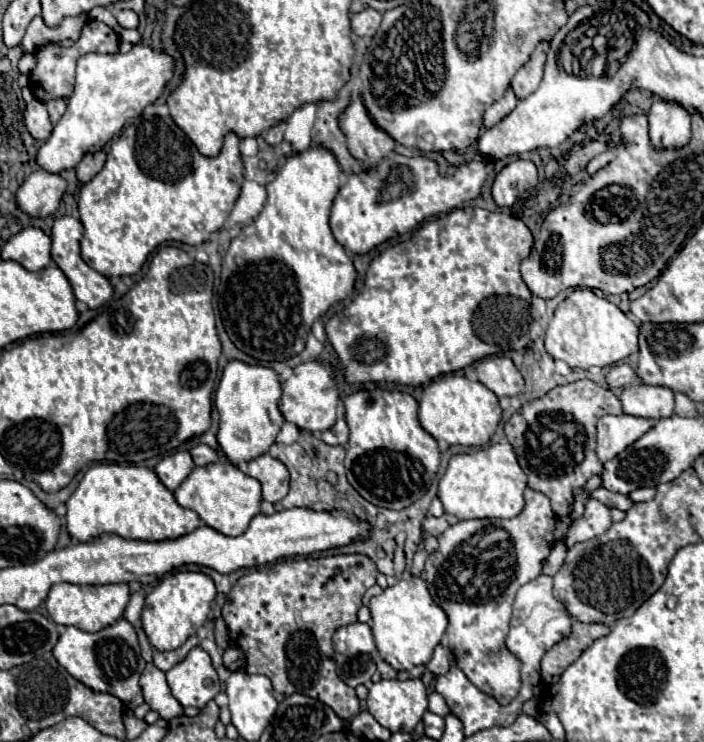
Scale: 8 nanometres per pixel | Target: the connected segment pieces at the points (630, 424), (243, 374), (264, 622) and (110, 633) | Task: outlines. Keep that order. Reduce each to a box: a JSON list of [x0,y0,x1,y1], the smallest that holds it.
[[596,414,656,462],[214,360,284,464],[222,554,378,718],[52,618,144,708]]

